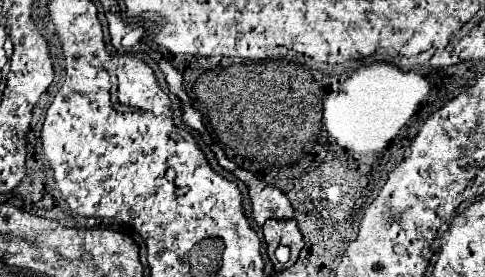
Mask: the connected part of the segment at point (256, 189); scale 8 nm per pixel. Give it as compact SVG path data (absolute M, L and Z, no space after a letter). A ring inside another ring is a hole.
M216 155L216 159L226 171L230 171L236 179L240 179L248 185L250 199L252 199L252 215L258 225L264 225L266 219L292 217L290 199L278 187L272 187L272 185L264 183L262 179L256 179L256 175L252 175L252 171L246 171L242 167L238 167L236 163L230 163L230 159L226 159L226 155Z

